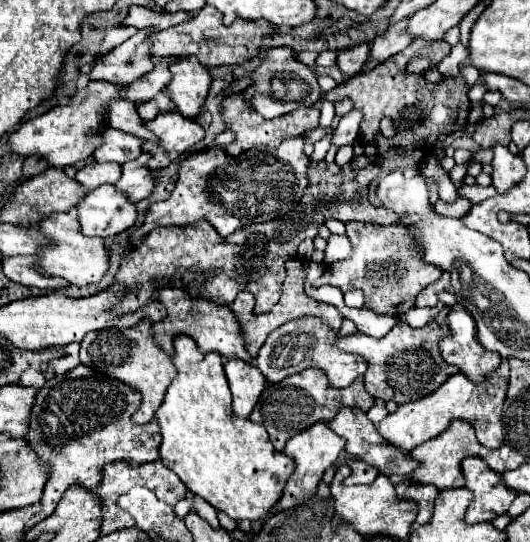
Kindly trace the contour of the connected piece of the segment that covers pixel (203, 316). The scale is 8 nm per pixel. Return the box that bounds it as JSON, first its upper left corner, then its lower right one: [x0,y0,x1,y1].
[154,289,252,361]

